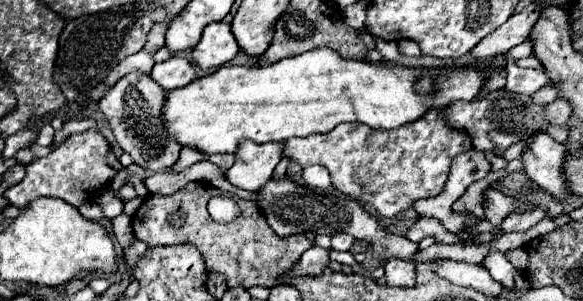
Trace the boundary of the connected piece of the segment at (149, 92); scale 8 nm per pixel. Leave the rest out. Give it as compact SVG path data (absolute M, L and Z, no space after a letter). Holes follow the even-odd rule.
M130 72L122 80L118 80L118 84L114 84L114 88L110 88L110 92L106 92L106 96L102 96L102 100L98 102L98 110L108 118L120 148L132 156L134 164L152 172L162 172L174 166L182 150L178 142L170 138L166 140L166 136L162 134L160 110L164 104L164 96L166 92L148 74ZM146 142L166 142L166 144L146 144Z

